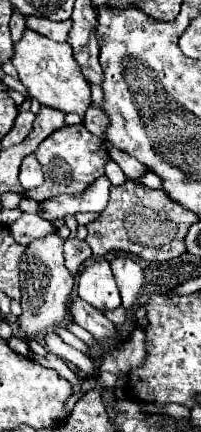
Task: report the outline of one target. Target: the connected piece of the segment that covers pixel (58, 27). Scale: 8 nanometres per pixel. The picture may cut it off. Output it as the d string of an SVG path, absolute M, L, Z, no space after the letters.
M27 16L27 28L55 40L55 42L65 42L67 40L67 32L71 30L71 20L61 20L61 22L53 22L47 18L37 18L37 16Z

